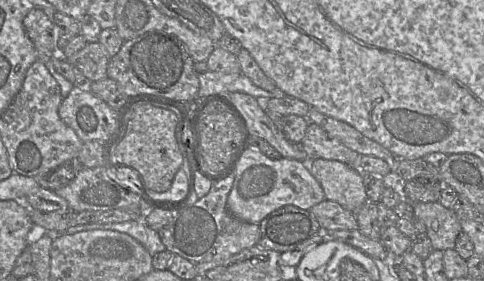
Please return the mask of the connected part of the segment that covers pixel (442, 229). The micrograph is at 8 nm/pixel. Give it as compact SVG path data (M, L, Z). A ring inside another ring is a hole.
M437 202L412 203L415 218L424 222L426 234L434 250L455 249L456 238L462 231L459 218Z

